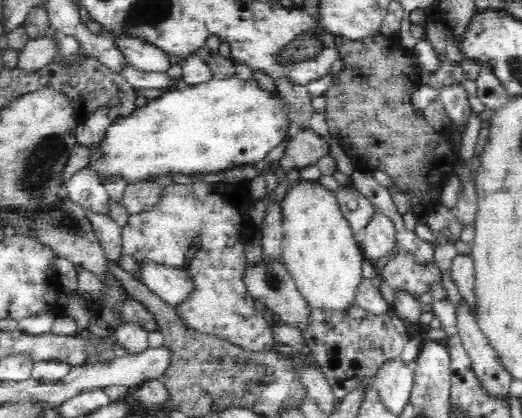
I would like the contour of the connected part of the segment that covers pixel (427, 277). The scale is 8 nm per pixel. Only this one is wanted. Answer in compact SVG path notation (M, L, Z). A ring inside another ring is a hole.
M404 248L378 271L378 276L385 279L393 290L410 291L415 299L420 299L433 283L442 279L441 270L435 263L423 266Z

